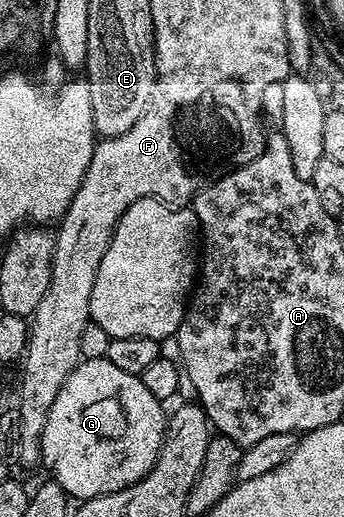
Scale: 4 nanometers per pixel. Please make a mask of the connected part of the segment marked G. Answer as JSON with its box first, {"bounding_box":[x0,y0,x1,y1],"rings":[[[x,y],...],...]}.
{"bounding_box":[41,359,168,501],"rings":[[[82,359],[78,366],[74,368],[72,374],[68,377],[68,381],[64,381],[64,385],[60,389],[60,393],[56,393],[56,401],[52,401],[52,409],[48,413],[48,421],[44,425],[44,433],[42,434],[42,458],[41,462],[46,463],[46,467],[51,471],[53,482],[61,483],[66,490],[67,496],[74,501],[85,501],[92,497],[100,497],[107,491],[119,491],[128,485],[136,485],[136,481],[140,481],[152,469],[152,465],[156,461],[156,457],[162,448],[162,442],[166,436],[166,421],[168,411],[163,400],[152,397],[152,393],[148,393],[148,389],[143,385],[141,378],[132,373],[124,373],[124,369],[116,369],[116,365],[112,365],[112,361],[104,359]]]}

